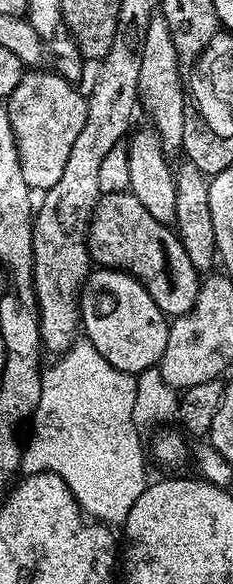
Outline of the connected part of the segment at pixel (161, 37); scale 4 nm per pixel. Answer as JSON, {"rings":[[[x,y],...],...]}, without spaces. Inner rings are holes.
{"rings":[[[163,16],[152,17],[149,31],[145,31],[145,43],[141,50],[141,75],[139,76],[139,96],[142,108],[147,108],[151,116],[150,124],[163,140],[164,150],[182,150],[185,135],[185,119],[189,115],[189,105],[185,100],[183,75],[177,59],[177,47],[173,35]]]}

